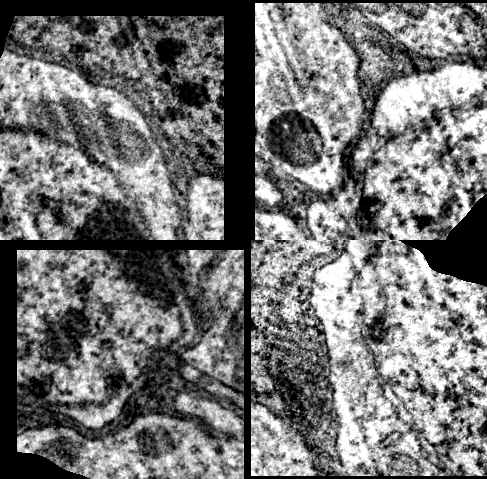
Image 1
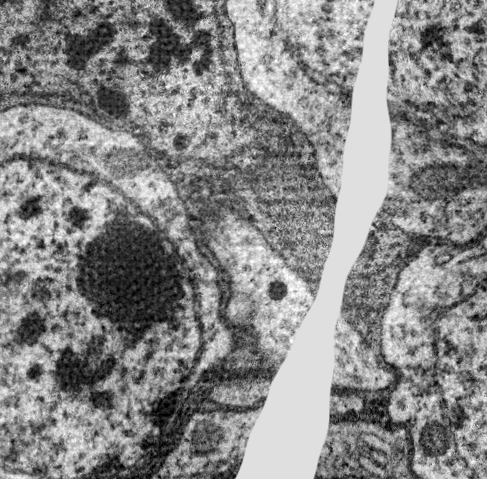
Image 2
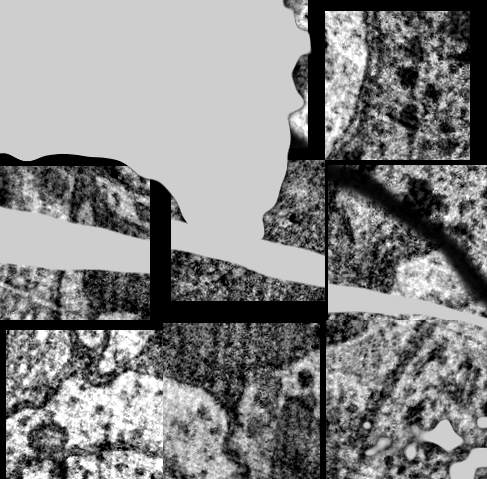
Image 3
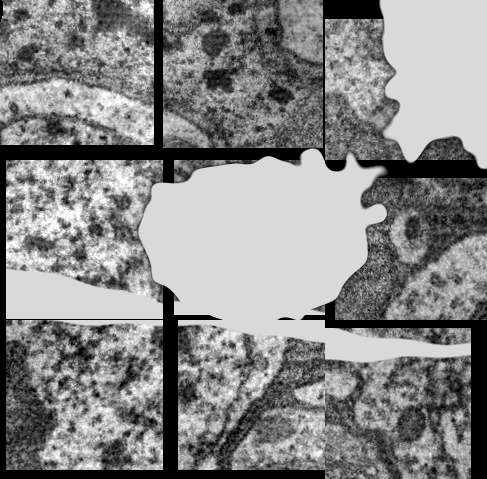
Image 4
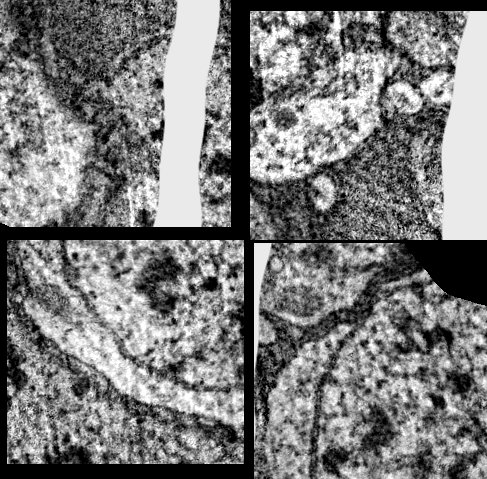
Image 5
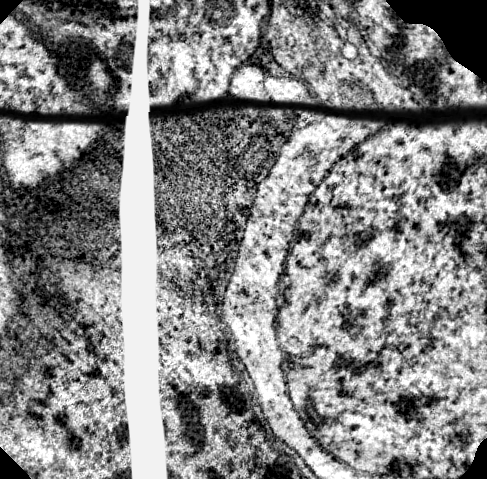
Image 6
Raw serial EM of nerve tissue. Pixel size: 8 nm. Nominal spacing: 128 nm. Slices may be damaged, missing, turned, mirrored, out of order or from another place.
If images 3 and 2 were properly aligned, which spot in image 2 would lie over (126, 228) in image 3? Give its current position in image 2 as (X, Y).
(243, 350)

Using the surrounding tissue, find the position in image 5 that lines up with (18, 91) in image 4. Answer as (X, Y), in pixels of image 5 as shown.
(193, 410)

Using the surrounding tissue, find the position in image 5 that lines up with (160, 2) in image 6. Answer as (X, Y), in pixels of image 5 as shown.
(287, 62)

